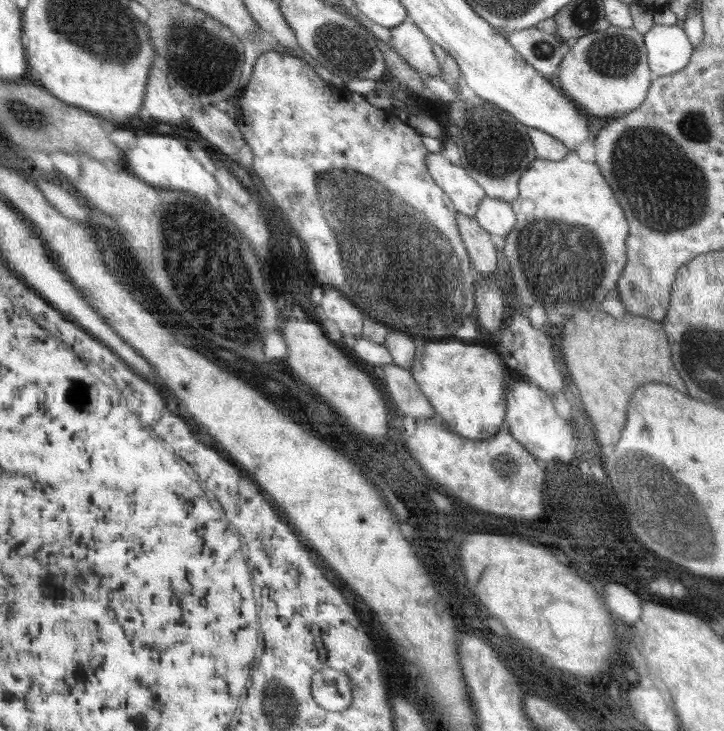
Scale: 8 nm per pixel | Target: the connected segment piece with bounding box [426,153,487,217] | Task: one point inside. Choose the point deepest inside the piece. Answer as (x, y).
(467, 194)

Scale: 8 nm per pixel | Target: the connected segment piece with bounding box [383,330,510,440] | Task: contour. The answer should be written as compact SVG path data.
M398 330L388 334L383 346L392 355L394 364L414 374L428 400L436 404L437 418L442 418L450 432L472 440L490 439L500 432L500 426L507 420L506 380L510 383L510 372L496 352L460 340L436 340L414 346L414 340Z

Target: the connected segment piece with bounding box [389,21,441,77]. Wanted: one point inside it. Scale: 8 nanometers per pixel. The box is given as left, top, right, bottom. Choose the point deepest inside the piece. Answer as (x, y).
(406, 39)

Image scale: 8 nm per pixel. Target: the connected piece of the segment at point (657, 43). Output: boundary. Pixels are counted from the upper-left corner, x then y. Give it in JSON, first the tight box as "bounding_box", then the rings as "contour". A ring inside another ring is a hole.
{"bounding_box":[643,24,695,77],"contour":[[[655,24],[643,34],[643,41],[647,47],[647,60],[658,77],[682,70],[690,62],[695,47],[683,27],[678,25]]]}

